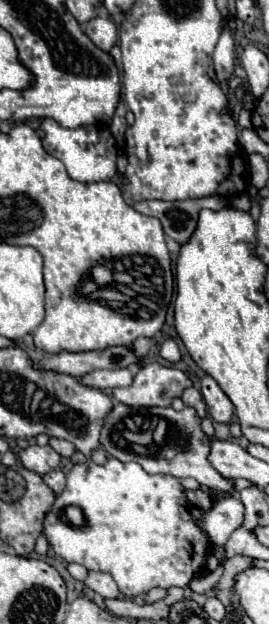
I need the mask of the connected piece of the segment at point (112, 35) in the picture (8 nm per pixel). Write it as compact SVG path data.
M96 16L92 18L90 22L86 22L82 26L84 34L104 52L110 52L110 48L116 44L118 40L118 28L116 24L110 20L110 18L102 18L102 16Z

